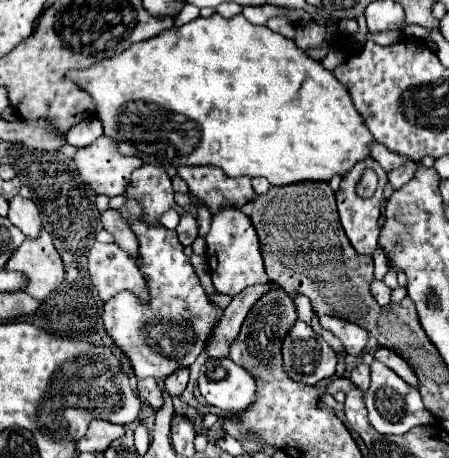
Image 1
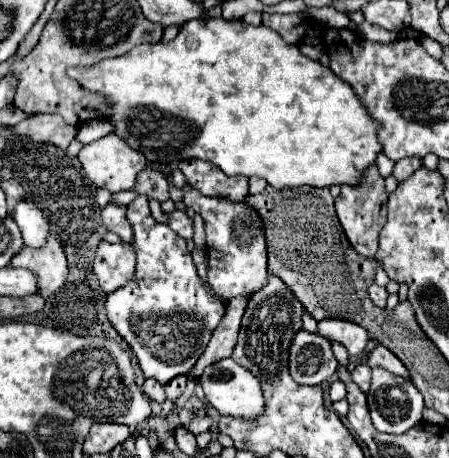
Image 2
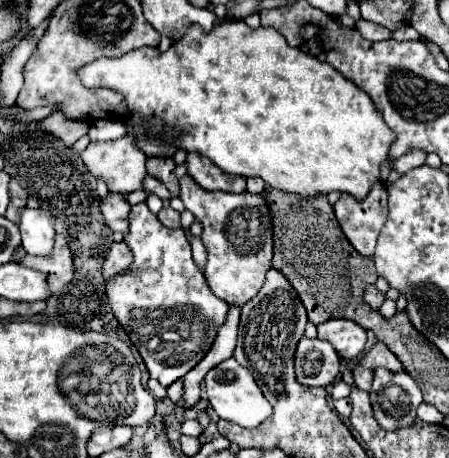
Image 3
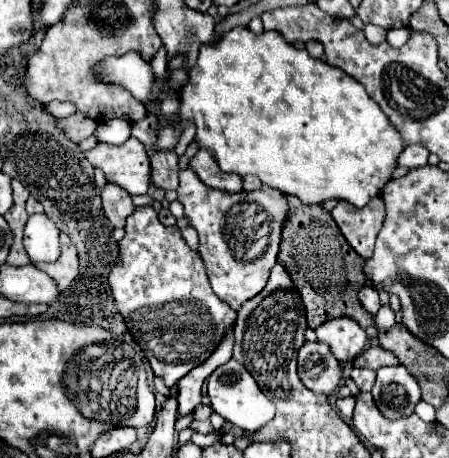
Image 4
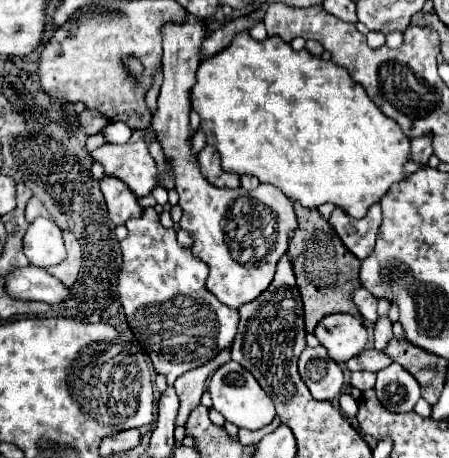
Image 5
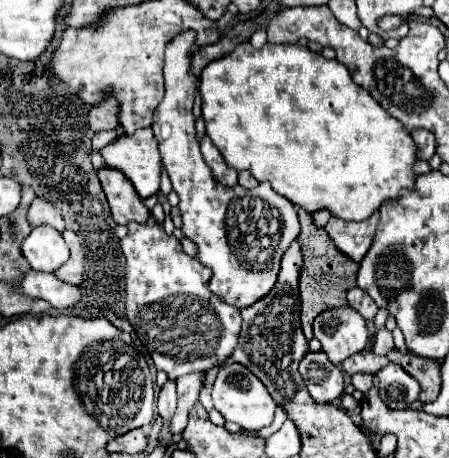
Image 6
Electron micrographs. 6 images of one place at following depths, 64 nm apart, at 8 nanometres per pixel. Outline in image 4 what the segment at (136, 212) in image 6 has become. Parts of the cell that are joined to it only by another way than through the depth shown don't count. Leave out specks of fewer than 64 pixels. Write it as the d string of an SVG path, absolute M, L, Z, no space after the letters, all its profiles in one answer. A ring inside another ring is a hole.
M106 184L102 190L102 210L114 228L124 228L126 218L134 212L132 196L114 184Z

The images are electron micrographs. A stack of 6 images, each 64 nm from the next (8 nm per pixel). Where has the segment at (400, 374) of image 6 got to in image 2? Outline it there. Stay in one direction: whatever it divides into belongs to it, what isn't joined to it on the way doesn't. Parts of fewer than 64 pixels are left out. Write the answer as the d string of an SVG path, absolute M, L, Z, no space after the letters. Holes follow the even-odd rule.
M376 366L372 368L372 386L368 392L368 408L372 416L372 424L378 432L388 432L388 434L404 434L418 422L422 422L422 394L416 390L416 386L400 376L390 374L388 370Z

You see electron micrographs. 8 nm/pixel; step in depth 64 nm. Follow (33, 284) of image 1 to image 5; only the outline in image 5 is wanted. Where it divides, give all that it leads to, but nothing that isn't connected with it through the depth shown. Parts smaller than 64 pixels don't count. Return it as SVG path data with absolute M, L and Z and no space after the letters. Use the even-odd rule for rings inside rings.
M64 232L64 244L66 244L66 250L68 250L68 258L64 262L56 264L56 266L46 268L46 272L52 274L64 286L70 288L76 282L78 272L80 272L80 266L82 266L82 250L80 250L78 240L70 232Z

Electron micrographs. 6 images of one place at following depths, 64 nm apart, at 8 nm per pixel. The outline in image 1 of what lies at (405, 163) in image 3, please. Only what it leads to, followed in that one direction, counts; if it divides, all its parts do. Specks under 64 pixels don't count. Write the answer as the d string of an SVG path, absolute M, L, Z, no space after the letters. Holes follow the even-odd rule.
M410 162L410 164L402 166L402 168L392 170L392 172L388 174L388 180L390 180L390 184L392 184L394 190L400 190L412 176L414 176L414 164Z

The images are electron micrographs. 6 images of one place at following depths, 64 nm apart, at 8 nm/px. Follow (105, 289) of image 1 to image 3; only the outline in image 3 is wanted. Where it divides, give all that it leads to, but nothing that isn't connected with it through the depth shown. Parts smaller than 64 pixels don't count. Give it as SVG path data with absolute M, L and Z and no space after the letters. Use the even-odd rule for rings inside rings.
M126 242L112 244L112 246L106 250L106 256L104 256L104 262L102 262L104 282L110 282L110 280L114 280L116 276L128 272L130 266L132 266L132 250L128 248L128 244L126 244Z

